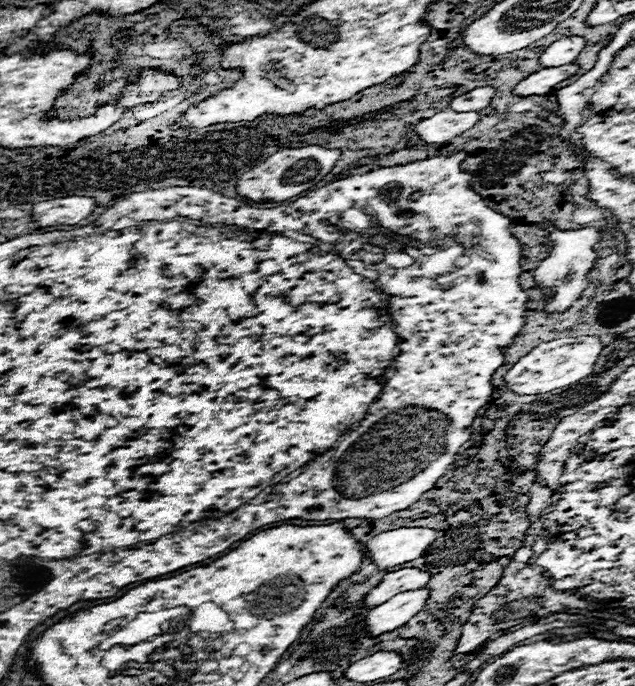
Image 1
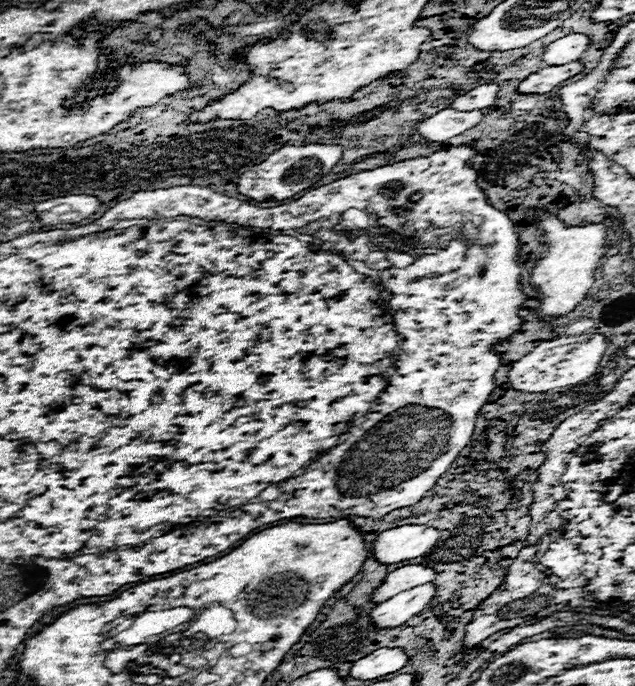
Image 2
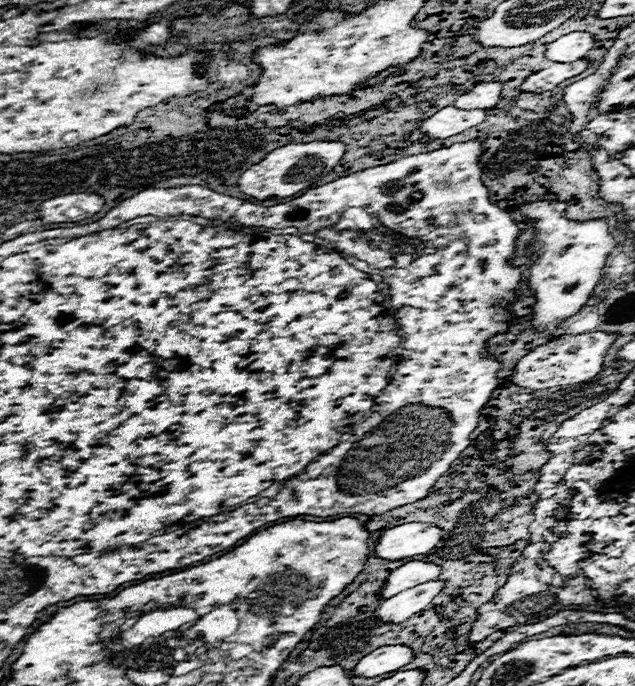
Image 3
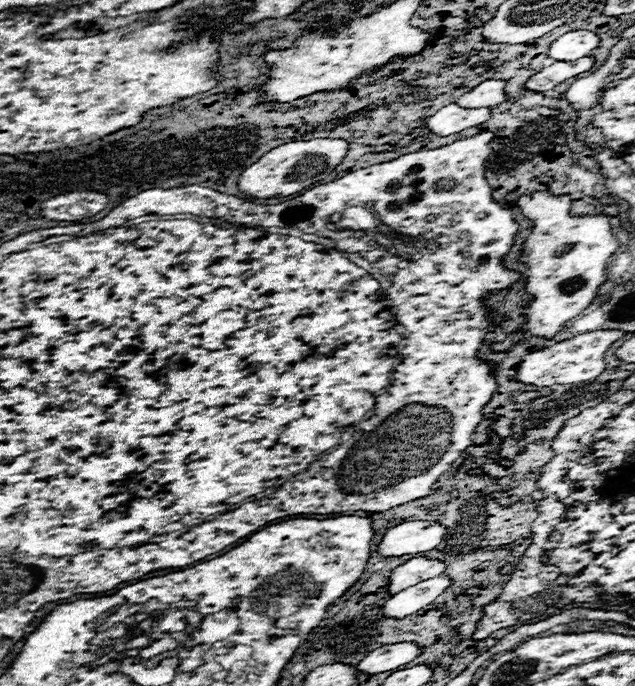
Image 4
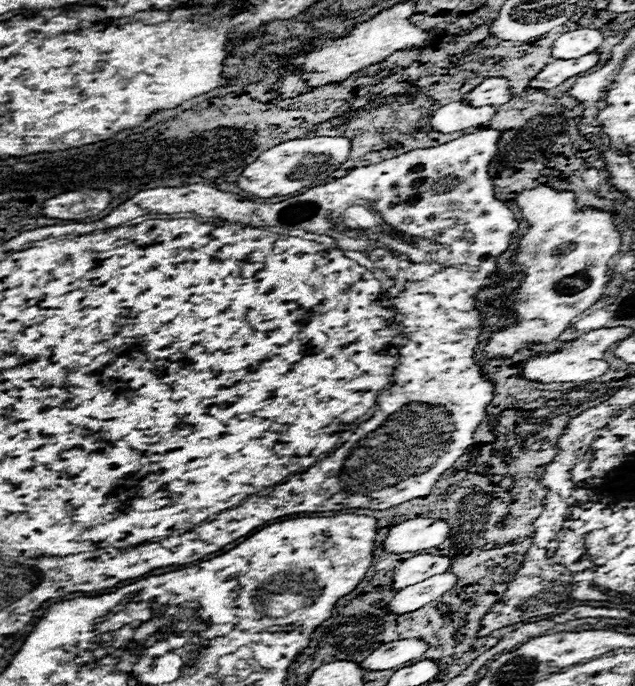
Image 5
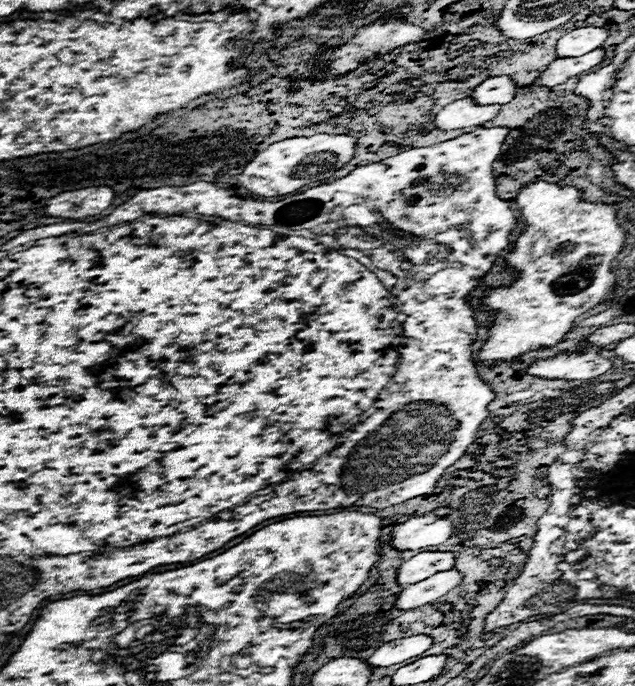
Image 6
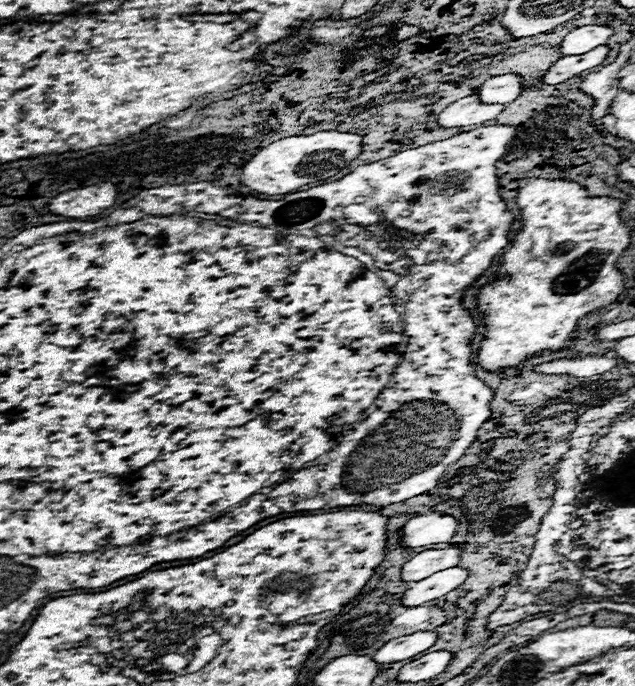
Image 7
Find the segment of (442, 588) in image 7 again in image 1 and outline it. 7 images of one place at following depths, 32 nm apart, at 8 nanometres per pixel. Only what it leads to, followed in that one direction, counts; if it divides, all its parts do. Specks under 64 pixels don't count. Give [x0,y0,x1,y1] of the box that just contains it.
[366,588,428,638]

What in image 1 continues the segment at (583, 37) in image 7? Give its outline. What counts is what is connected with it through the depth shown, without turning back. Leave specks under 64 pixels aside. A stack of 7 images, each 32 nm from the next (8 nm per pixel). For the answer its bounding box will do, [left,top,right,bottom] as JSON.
[540,36,584,68]

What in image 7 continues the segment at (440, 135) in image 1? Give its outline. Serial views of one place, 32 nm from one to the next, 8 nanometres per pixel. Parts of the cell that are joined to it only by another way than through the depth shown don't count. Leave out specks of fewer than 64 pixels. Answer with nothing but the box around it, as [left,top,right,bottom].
[438,94,504,128]

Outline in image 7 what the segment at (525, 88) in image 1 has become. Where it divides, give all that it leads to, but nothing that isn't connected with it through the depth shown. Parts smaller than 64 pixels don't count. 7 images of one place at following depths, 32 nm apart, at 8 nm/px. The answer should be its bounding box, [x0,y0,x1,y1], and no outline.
[542,46,610,84]

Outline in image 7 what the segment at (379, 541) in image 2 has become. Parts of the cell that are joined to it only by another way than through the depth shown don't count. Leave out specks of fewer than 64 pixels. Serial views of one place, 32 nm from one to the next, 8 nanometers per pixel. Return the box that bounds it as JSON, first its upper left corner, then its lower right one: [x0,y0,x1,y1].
[398,512,458,548]

